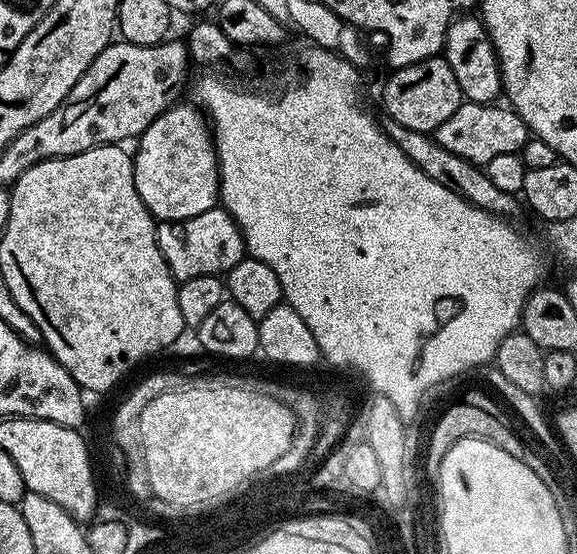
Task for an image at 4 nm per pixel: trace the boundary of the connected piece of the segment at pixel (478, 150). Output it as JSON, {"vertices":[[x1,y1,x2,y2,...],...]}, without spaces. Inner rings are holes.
{"vertices":[[461,102,454,116,450,116,450,120,446,120,434,132,436,142,446,148,446,152,454,152,454,156,462,156,481,168,494,160,494,156,520,154,530,137,528,125,515,110,501,106,487,102]]}

